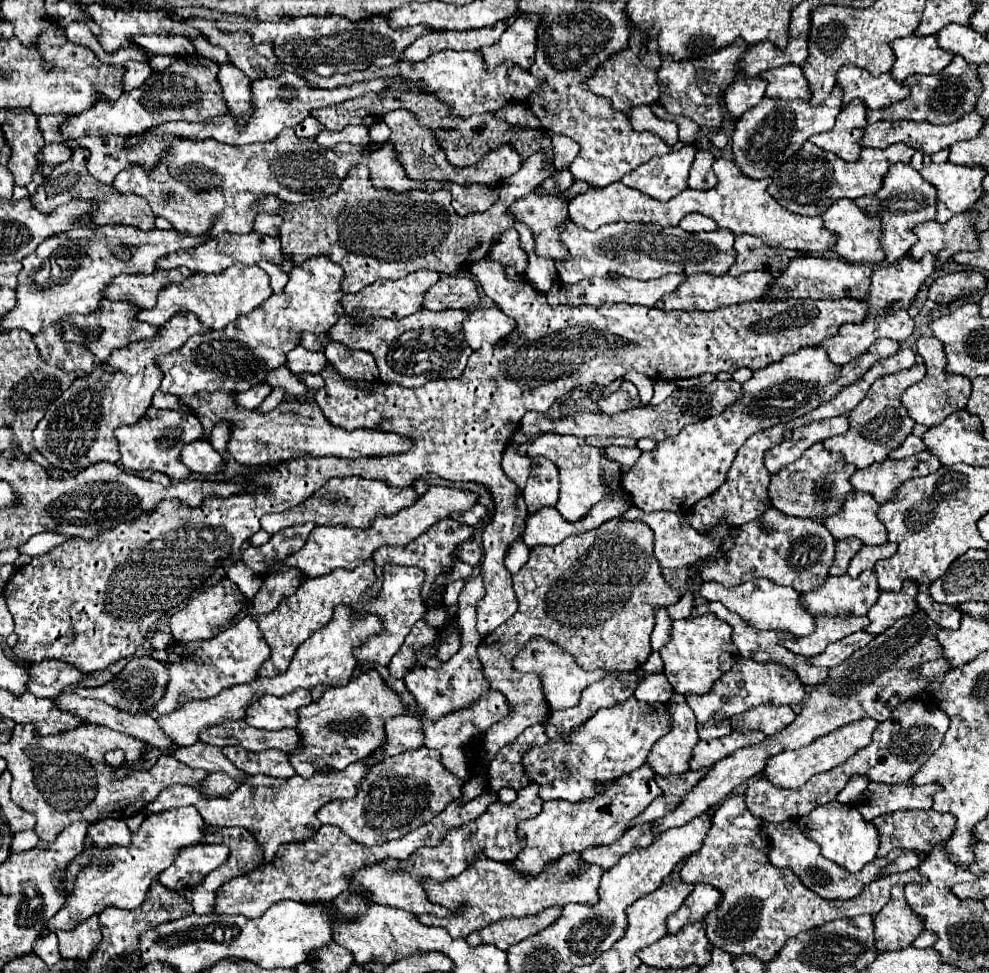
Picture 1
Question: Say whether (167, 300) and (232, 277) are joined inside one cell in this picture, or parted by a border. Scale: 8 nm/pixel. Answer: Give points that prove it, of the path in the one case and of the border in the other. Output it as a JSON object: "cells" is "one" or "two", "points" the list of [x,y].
{"cells":"one","points":[[198,292]]}

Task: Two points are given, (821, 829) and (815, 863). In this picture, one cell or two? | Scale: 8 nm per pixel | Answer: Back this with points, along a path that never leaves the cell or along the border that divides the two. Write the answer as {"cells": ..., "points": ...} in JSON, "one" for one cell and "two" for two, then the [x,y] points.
{"cells":"two","points":[[796,819],[800,831],[808,839],[820,845],[822,855],[850,873],[858,873],[868,863],[877,858]]}

